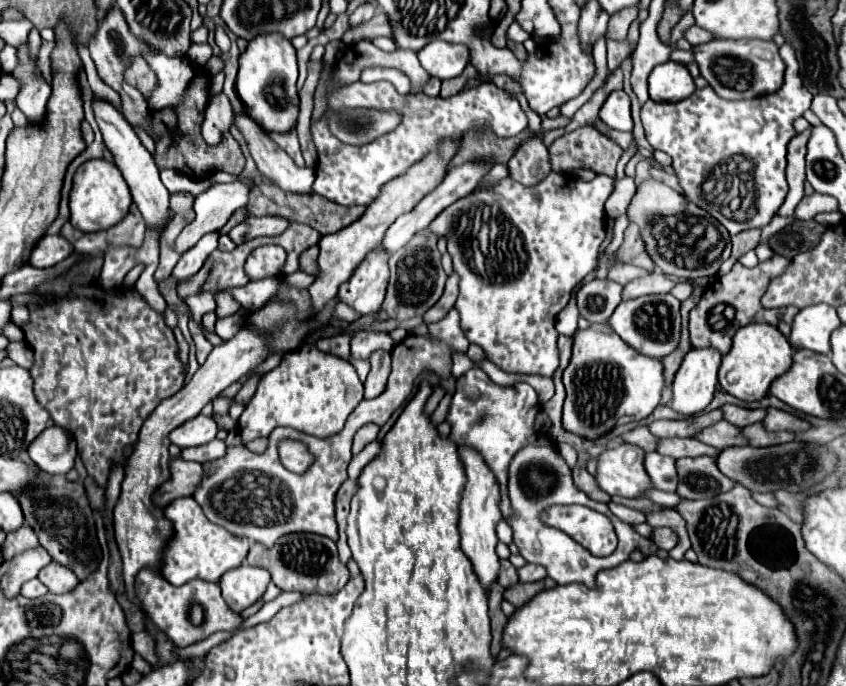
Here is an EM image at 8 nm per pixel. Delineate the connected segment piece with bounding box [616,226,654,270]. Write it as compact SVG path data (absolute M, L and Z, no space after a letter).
M628 226L626 228L624 242L616 250L616 258L618 258L618 262L628 262L628 264L644 268L644 270L652 270L654 268L654 262L650 262L650 256L642 248L642 238L640 238L636 226Z

